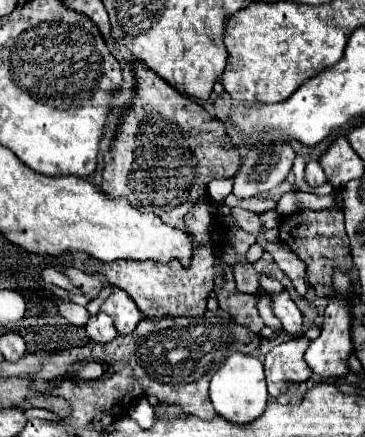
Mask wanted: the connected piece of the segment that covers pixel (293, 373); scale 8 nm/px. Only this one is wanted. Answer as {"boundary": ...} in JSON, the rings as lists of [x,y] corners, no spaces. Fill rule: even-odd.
{"boundary":[[[302,335],[298,339],[290,339],[286,343],[276,345],[264,361],[266,383],[270,397],[278,397],[288,391],[290,385],[304,383],[312,377],[312,369],[304,361],[304,351],[308,347],[308,339]]]}

